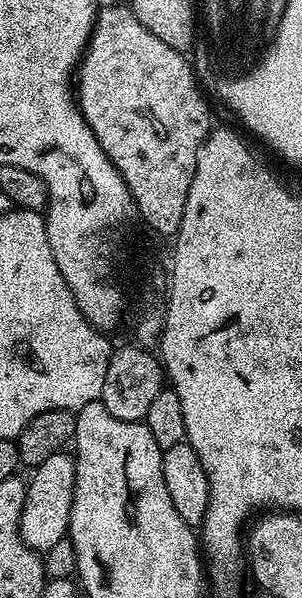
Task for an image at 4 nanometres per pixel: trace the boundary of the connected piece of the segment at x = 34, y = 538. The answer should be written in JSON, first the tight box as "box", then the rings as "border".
{"box":[19,452,75,552],"border":[[[60,452],[49,456],[45,464],[30,471],[27,482],[25,504],[21,508],[19,531],[23,542],[31,550],[46,552],[57,544],[57,540],[68,537],[69,516],[73,508],[73,488],[75,487],[75,460],[70,453]]]}

